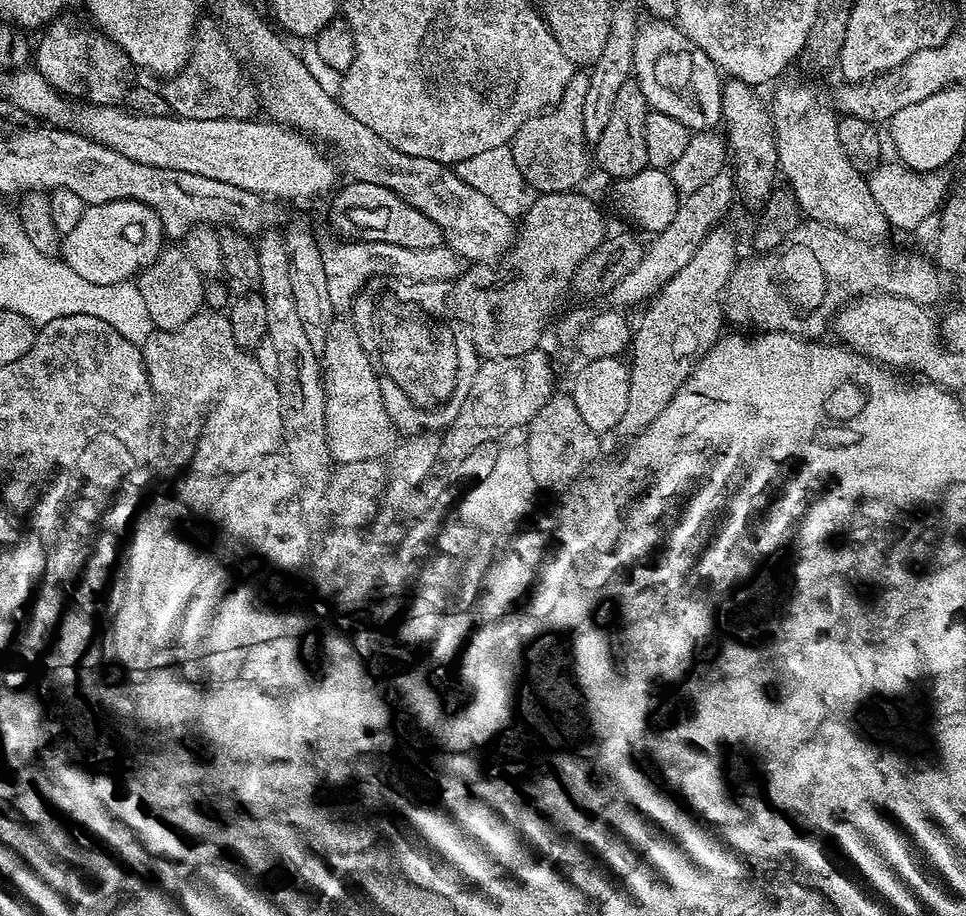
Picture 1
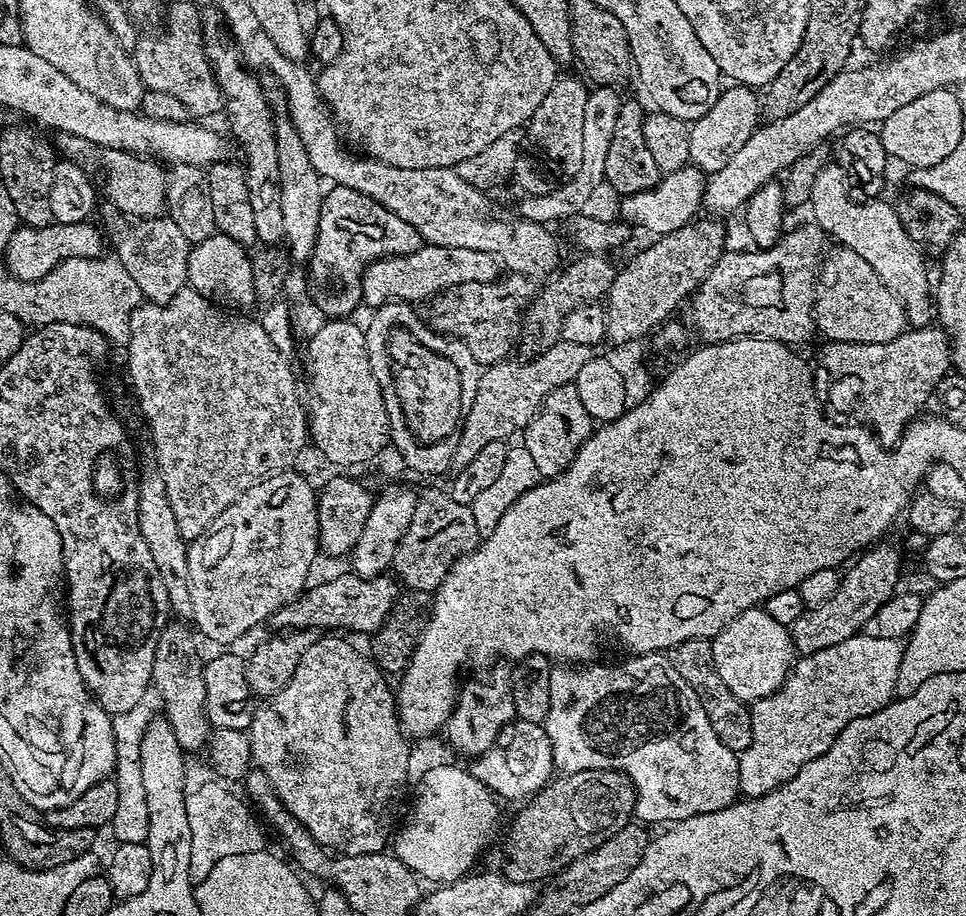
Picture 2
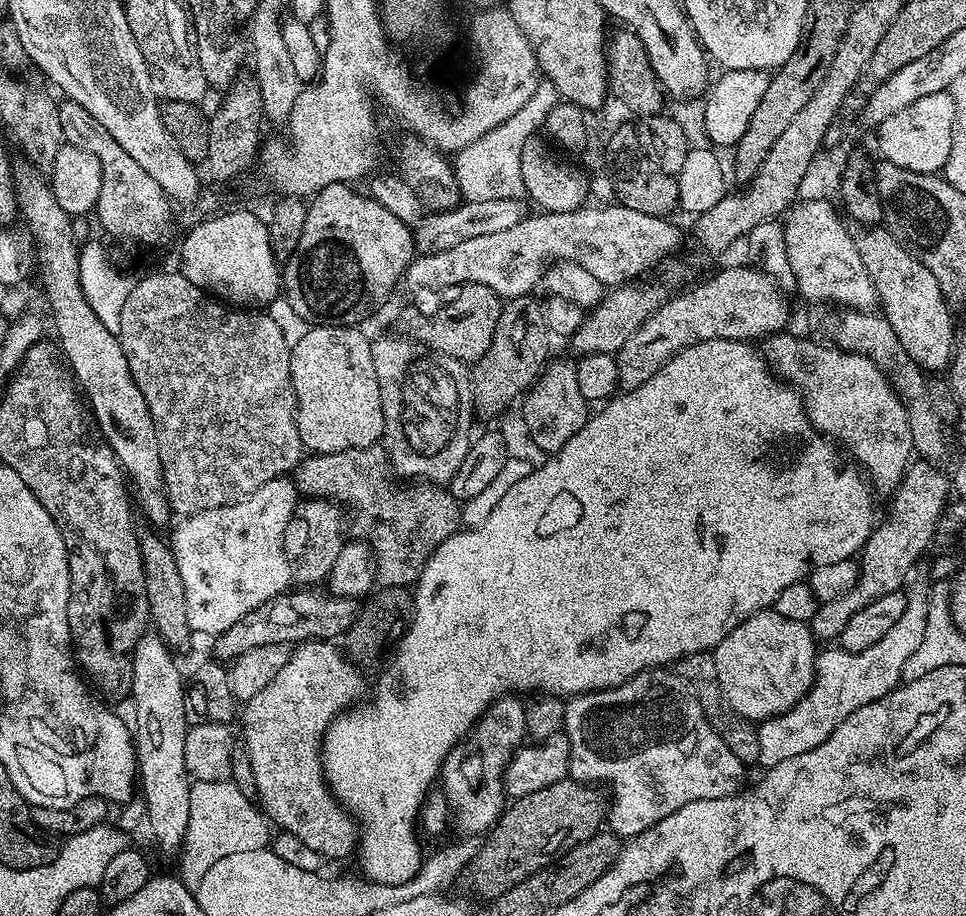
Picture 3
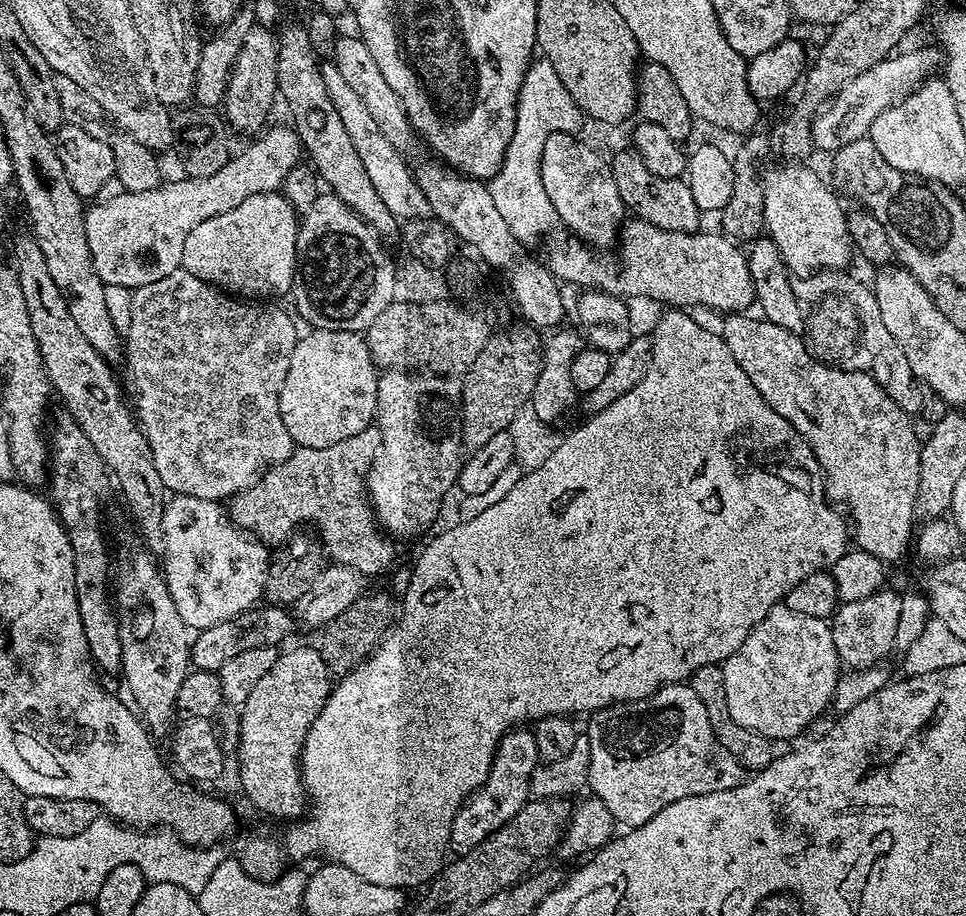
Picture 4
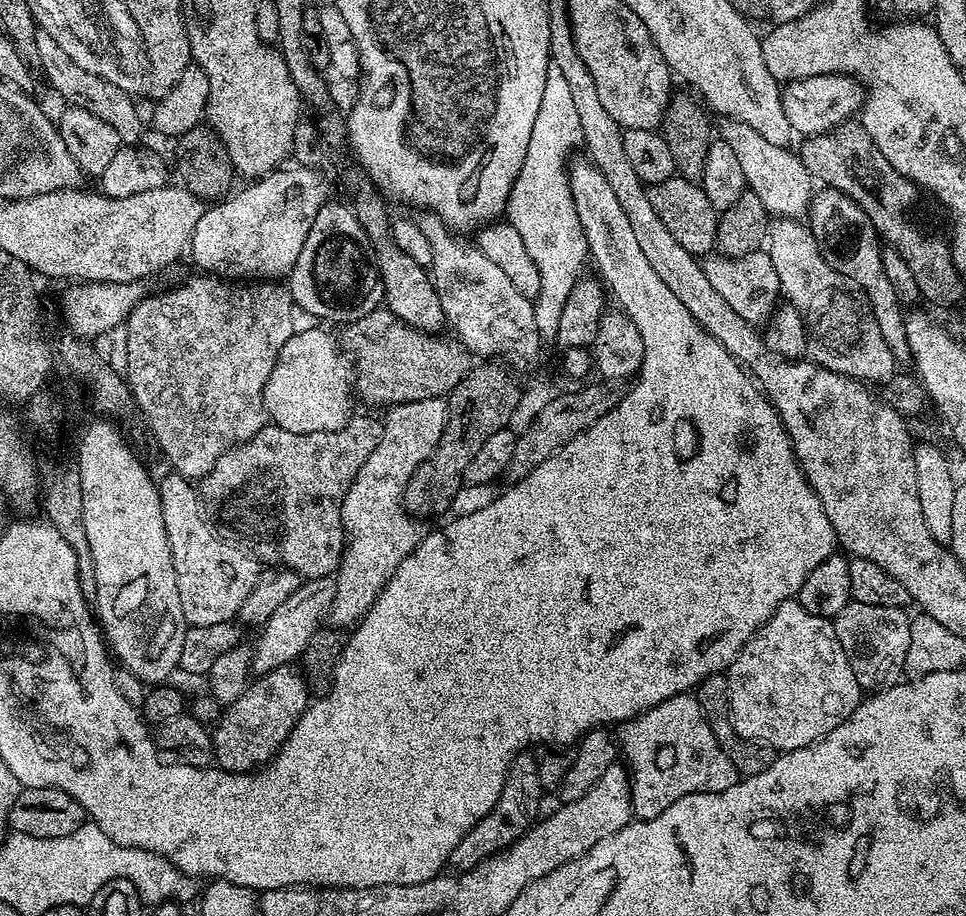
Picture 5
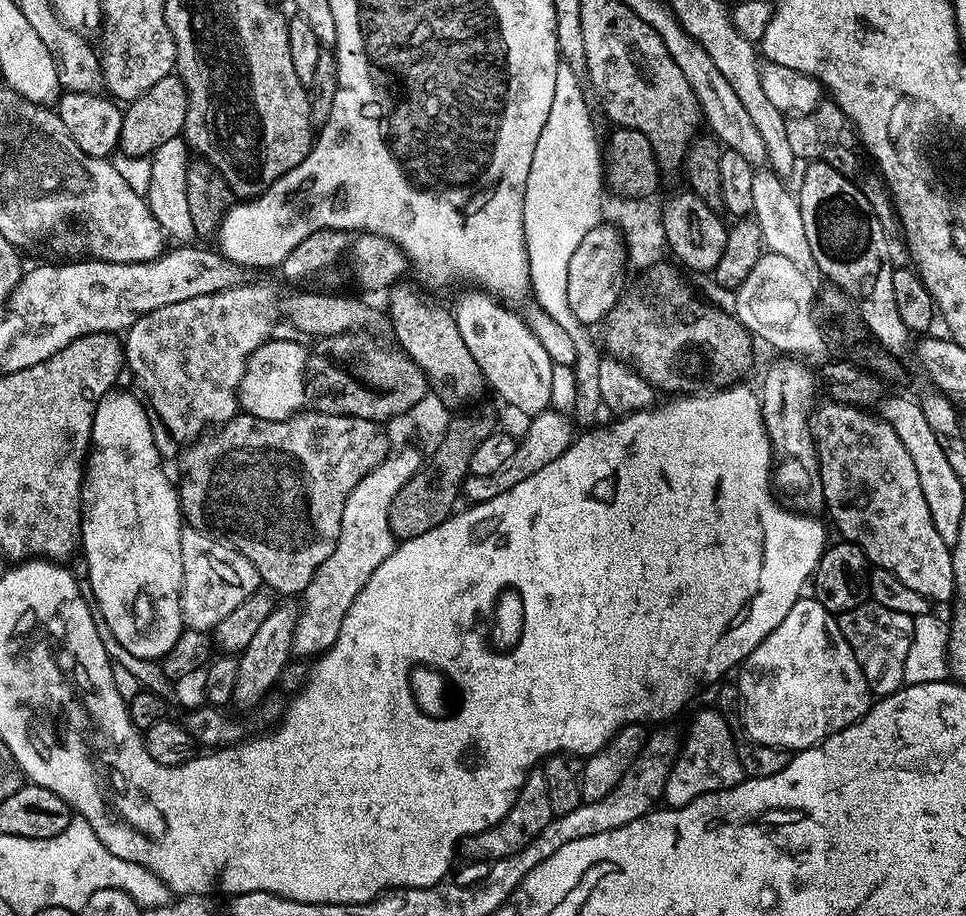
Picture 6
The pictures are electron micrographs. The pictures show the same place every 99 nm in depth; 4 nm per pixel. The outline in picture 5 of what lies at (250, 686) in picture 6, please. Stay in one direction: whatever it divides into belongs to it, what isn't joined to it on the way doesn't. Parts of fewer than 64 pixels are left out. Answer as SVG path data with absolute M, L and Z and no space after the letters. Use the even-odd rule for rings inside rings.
M323 576L313 580L304 580L274 614L259 629L260 637L254 643L252 654L252 670L256 676L265 676L275 668L289 667L293 662L299 661L306 650L306 642L314 638L314 634L325 623L330 606L334 602L336 582L332 576Z

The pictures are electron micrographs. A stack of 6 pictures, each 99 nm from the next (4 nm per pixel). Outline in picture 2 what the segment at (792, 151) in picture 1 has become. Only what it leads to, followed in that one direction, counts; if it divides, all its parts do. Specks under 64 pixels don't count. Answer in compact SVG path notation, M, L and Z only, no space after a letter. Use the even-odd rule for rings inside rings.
M829 163L814 178L811 219L821 232L831 239L833 236L837 245L854 250L854 254L870 262L870 270L874 270L874 274L878 274L878 278L902 302L912 328L929 327L934 320L934 284L931 279L928 281L928 268L924 265L925 253L921 245L904 229L891 203L887 204L884 198L865 199L863 202L851 200L848 189L850 183L844 169L839 163Z

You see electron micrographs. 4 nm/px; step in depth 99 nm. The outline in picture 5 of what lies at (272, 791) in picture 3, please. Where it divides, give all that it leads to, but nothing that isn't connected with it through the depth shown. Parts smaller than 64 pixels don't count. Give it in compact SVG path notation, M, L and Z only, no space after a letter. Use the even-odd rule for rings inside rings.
M295 667L275 668L265 676L256 676L248 688L233 704L223 709L221 718L211 729L214 760L226 772L254 772L275 757L276 751L290 738L294 726L310 703L308 683Z

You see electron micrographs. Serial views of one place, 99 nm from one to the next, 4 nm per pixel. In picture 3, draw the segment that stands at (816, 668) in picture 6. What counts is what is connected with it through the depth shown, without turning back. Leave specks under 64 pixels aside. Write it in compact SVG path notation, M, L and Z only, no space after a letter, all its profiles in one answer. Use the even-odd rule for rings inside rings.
M765 610L763 612L756 612L750 618L746 618L746 622L742 622L734 630L730 630L730 634L726 634L726 638L722 638L722 642L712 652L714 658L714 666L718 670L718 686L720 693L724 696L724 702L732 711L740 715L744 720L751 720L759 722L762 720L769 720L771 716L780 716L786 710L790 710L796 705L803 696L808 693L812 685L812 679L816 673L816 657L818 655L818 641L812 634L811 627L802 622L794 622L794 618L782 618L782 614L778 614L775 610Z

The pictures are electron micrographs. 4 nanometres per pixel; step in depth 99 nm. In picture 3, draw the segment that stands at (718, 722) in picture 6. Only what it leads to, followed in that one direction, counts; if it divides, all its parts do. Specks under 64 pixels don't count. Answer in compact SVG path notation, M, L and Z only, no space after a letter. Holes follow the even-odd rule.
M667 667L645 668L617 688L571 697L564 705L562 731L568 737L569 777L597 786L608 784L610 803L606 824L621 838L631 838L653 828L662 818L686 806L686 802L732 796L745 783L746 765L730 754L730 746L712 729L688 683Z

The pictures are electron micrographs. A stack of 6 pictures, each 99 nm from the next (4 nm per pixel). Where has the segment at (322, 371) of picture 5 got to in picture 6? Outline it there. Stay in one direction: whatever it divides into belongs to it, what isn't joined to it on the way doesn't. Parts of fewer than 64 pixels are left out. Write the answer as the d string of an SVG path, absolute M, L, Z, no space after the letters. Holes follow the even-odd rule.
M267 340L248 360L240 383L238 404L249 416L263 420L289 420L305 407L304 388L310 352L296 340Z

